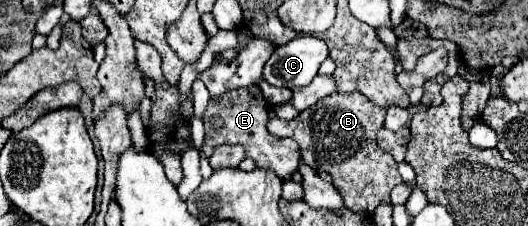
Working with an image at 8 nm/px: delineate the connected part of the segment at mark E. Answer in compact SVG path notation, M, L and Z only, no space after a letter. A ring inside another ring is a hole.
M239 88L235 92L227 92L221 98L211 98L203 124L205 124L205 142L203 152L209 156L215 146L221 144L239 144L245 150L245 158L251 158L257 168L275 172L281 180L289 180L293 172L301 166L301 152L295 140L291 138L277 138L267 132L265 124L269 120L271 104L263 100L259 88ZM215 118L223 122L221 128L215 128Z

